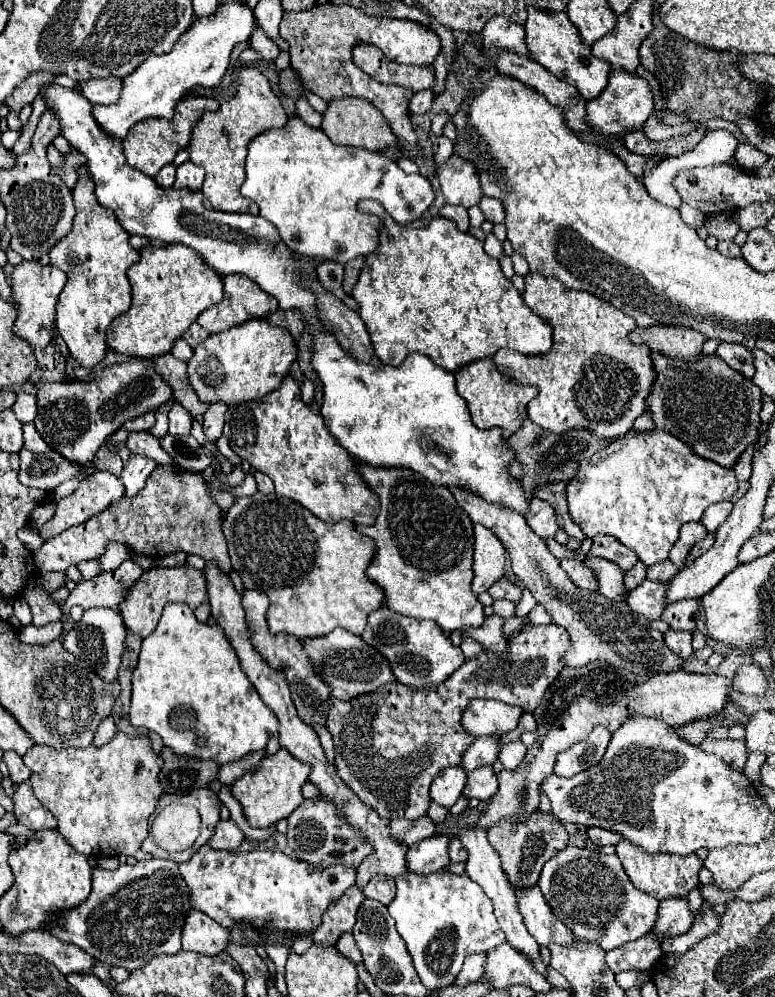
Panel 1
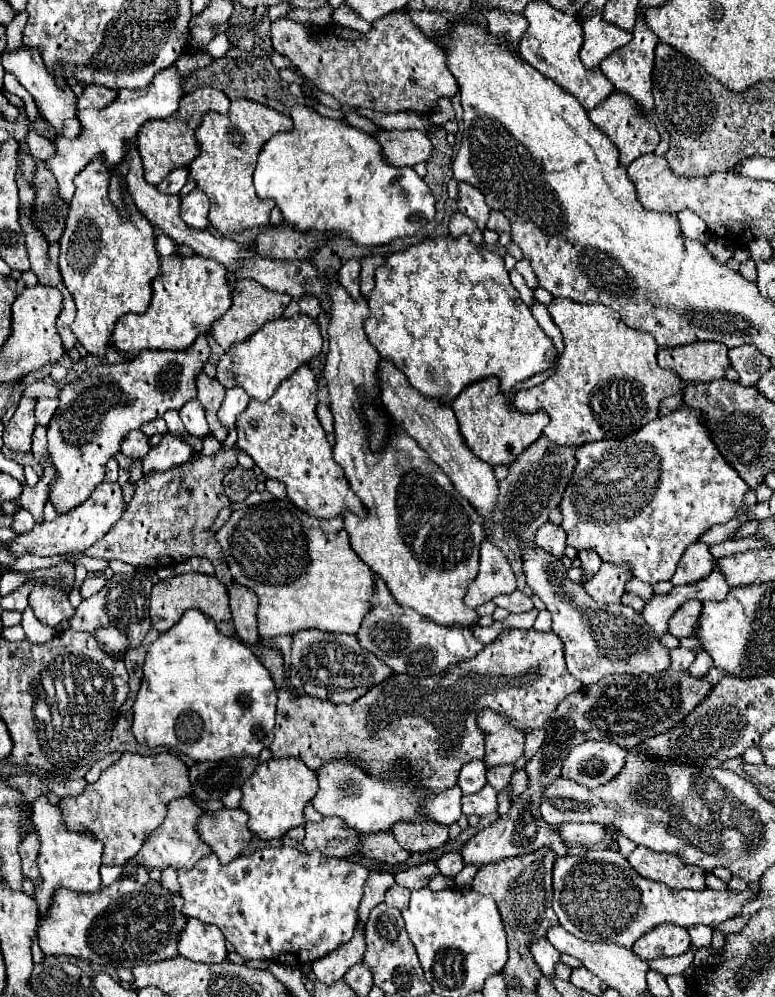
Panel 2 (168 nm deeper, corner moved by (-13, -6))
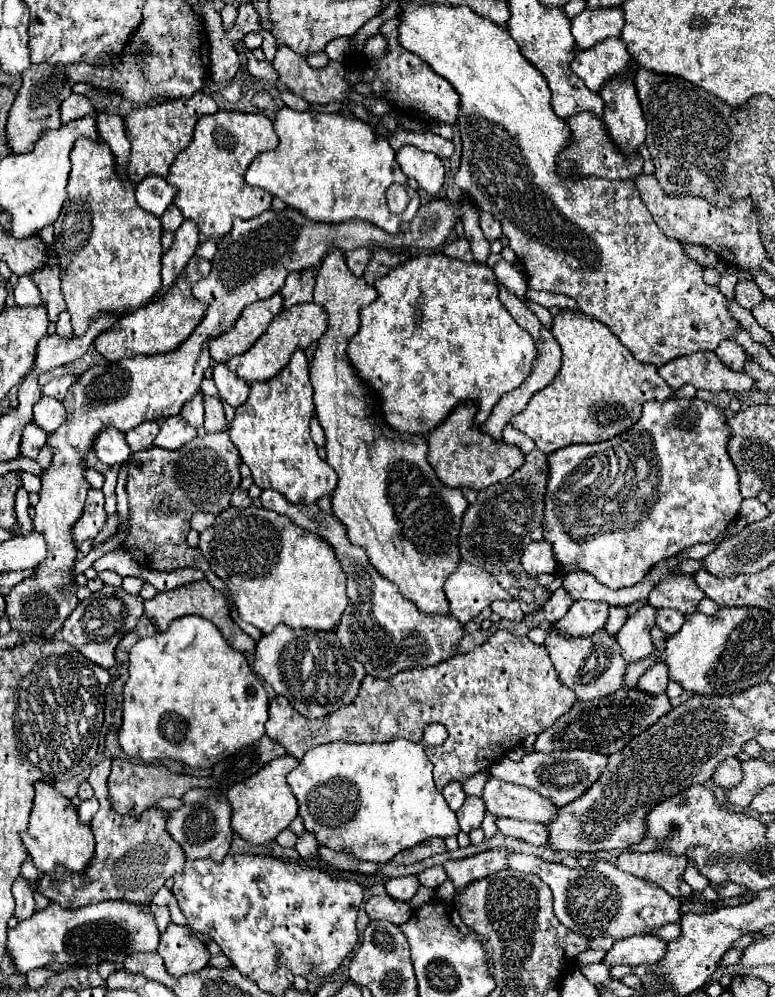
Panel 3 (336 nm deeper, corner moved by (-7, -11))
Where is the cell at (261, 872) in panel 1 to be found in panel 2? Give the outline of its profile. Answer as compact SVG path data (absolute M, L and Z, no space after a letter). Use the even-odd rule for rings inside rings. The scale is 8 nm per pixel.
M262 848L252 854L238 856L228 864L220 864L216 854L208 854L198 860L192 870L178 870L184 916L218 926L224 938L232 942L244 960L260 958L288 966L304 966L324 958L352 938L366 878L368 870L358 862L326 858L318 850L308 854L296 848Z

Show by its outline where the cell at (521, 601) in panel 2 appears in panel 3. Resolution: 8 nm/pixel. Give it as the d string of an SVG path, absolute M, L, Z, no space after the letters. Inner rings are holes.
M512 599L512 601L494 601L490 605L490 609L494 613L498 613L502 619L510 619L510 621L522 621L524 619L524 613L522 613L520 603L516 599Z

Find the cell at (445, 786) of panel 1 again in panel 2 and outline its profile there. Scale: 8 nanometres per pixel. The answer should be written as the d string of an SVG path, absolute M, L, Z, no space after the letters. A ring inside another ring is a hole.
M326 760L318 772L318 792L312 798L314 808L322 816L338 816L348 830L358 834L392 832L396 822L412 822L416 816L424 816L436 824L450 826L462 816L462 790L452 786L440 794L432 794L417 786L410 762L398 762L390 768L390 782L370 776L362 766L352 760Z

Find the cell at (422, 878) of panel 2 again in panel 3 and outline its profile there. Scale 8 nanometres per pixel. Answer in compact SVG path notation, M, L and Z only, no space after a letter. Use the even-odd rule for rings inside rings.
M408 875L408 877L394 877L390 879L386 885L386 893L392 899L398 901L410 901L414 897L414 893L420 889L420 881L416 875Z

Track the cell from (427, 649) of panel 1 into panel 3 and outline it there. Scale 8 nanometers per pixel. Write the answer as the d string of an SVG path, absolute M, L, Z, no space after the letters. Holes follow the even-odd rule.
M264 489L260 501L266 509L288 515L300 527L318 533L334 547L336 557L348 575L348 607L342 615L340 627L336 627L336 635L344 649L348 649L366 667L368 675L388 679L404 669L432 667L438 665L442 659L458 655L458 643L466 635L464 625L460 625L460 621L456 621L452 615L448 617L420 615L416 611L416 605L412 601L406 601L394 583L386 581L374 567L370 567L364 549L348 543L344 525L338 519L334 519L332 513L324 513L316 503L314 505L288 503L288 499L280 495L276 489Z

